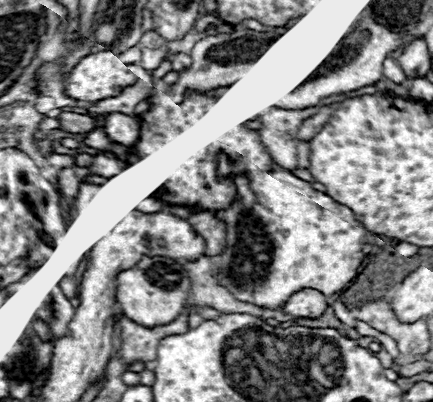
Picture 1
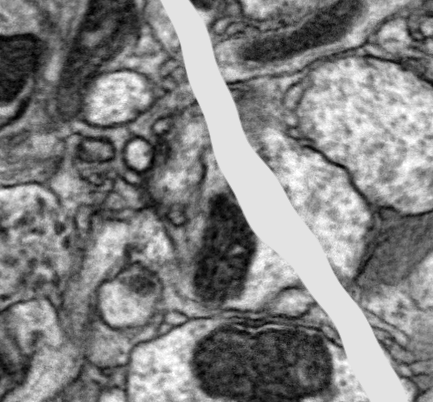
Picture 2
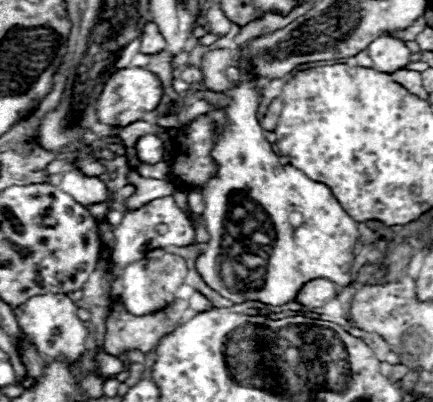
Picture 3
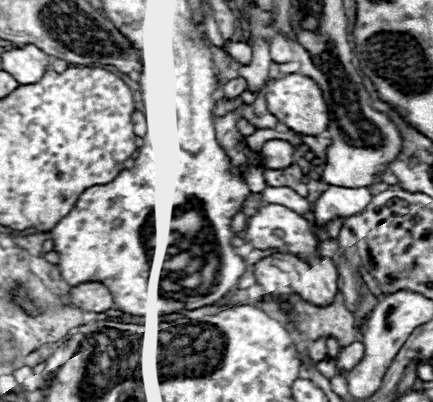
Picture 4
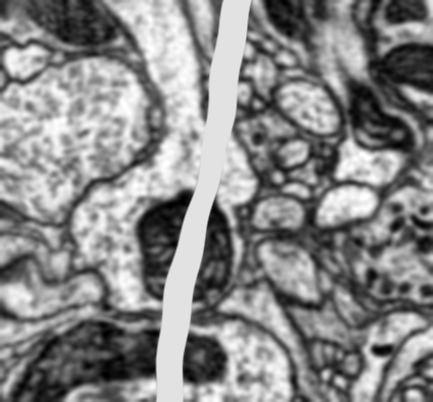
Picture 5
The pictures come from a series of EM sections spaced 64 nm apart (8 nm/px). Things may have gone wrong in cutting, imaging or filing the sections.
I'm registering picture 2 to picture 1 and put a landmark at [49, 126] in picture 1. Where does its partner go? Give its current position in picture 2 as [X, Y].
[70, 155]

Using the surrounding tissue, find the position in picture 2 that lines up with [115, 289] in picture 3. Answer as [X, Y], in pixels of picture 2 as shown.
[94, 299]

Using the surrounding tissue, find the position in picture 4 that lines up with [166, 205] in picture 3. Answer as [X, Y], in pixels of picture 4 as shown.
[271, 210]

